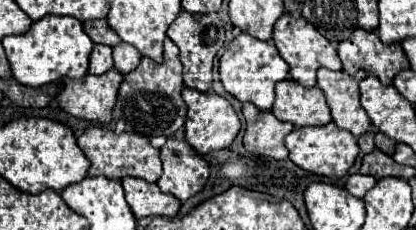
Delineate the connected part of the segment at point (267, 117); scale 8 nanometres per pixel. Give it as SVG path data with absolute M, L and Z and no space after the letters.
M251 103L243 105L243 115L247 121L247 131L243 137L245 149L253 155L287 159L287 147L283 139L293 131L293 125L279 121L271 111L259 111Z

